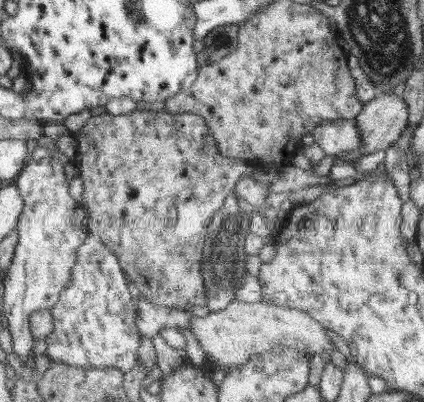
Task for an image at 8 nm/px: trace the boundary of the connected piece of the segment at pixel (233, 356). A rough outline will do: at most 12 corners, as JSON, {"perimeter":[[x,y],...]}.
{"perimeter":[[232,301],[191,318],[189,334],[227,371],[278,347],[336,349],[290,307]]}

